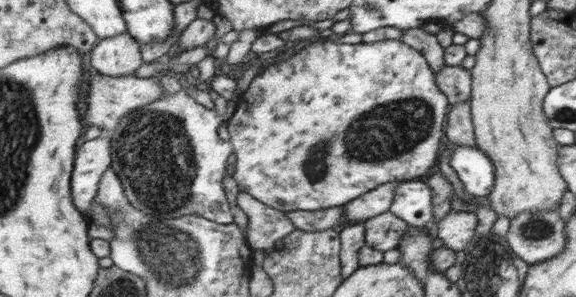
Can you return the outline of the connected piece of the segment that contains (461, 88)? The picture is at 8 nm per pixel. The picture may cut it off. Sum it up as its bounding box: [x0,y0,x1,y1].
[435,66,471,105]

